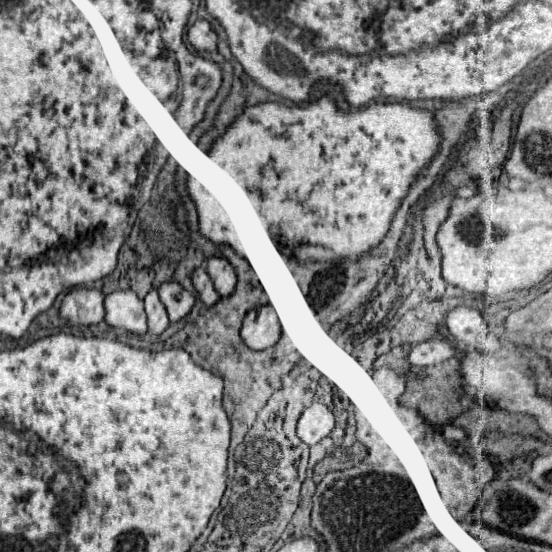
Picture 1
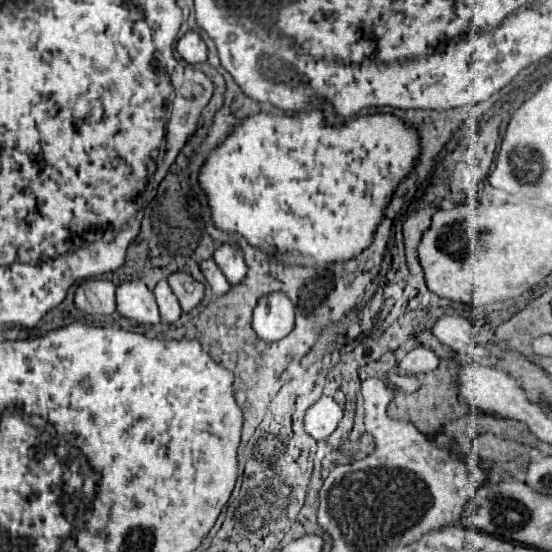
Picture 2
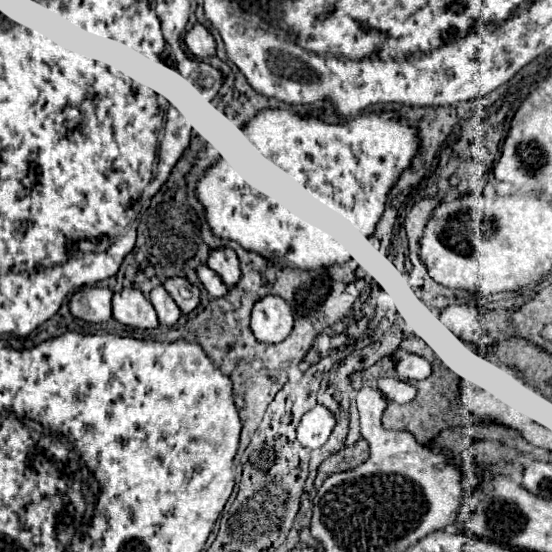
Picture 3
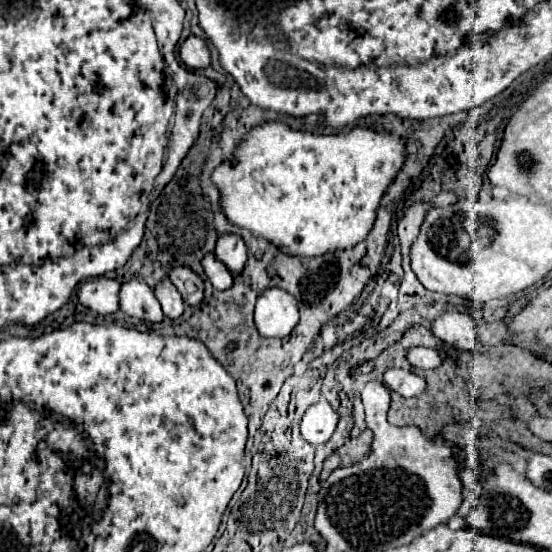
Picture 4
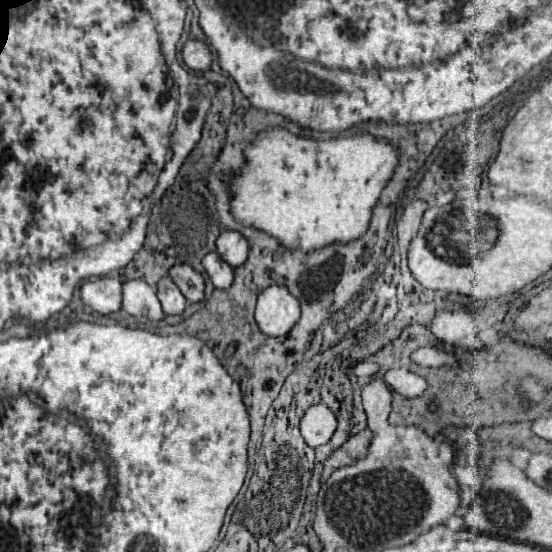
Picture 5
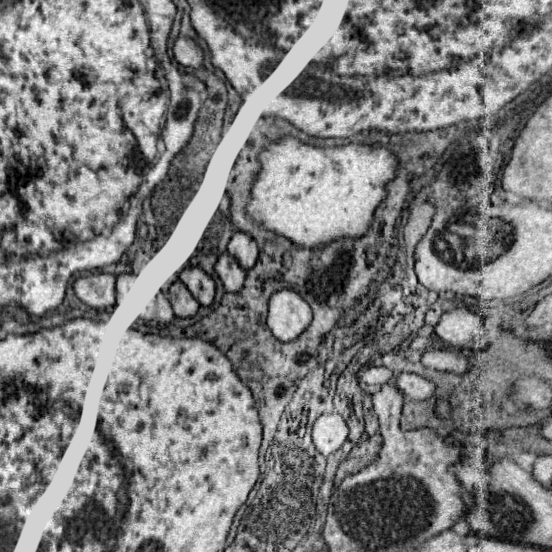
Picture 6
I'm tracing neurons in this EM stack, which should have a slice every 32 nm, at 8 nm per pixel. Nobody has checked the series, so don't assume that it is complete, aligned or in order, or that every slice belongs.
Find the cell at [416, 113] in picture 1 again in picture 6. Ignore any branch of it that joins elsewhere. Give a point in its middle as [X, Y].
[310, 194]

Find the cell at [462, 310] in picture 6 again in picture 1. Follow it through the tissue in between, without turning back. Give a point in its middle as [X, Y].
[467, 324]

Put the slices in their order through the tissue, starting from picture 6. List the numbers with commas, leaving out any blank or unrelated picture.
6, 5, 4, 3, 2, 1

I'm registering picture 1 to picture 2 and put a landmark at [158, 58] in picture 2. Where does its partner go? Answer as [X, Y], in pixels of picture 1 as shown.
[168, 50]

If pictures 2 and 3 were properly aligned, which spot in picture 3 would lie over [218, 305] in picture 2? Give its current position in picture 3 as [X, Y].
[215, 309]

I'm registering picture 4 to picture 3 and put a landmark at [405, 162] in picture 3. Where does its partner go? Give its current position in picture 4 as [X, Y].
[400, 169]

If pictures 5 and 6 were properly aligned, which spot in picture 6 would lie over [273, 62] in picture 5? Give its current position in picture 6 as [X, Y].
[265, 58]

